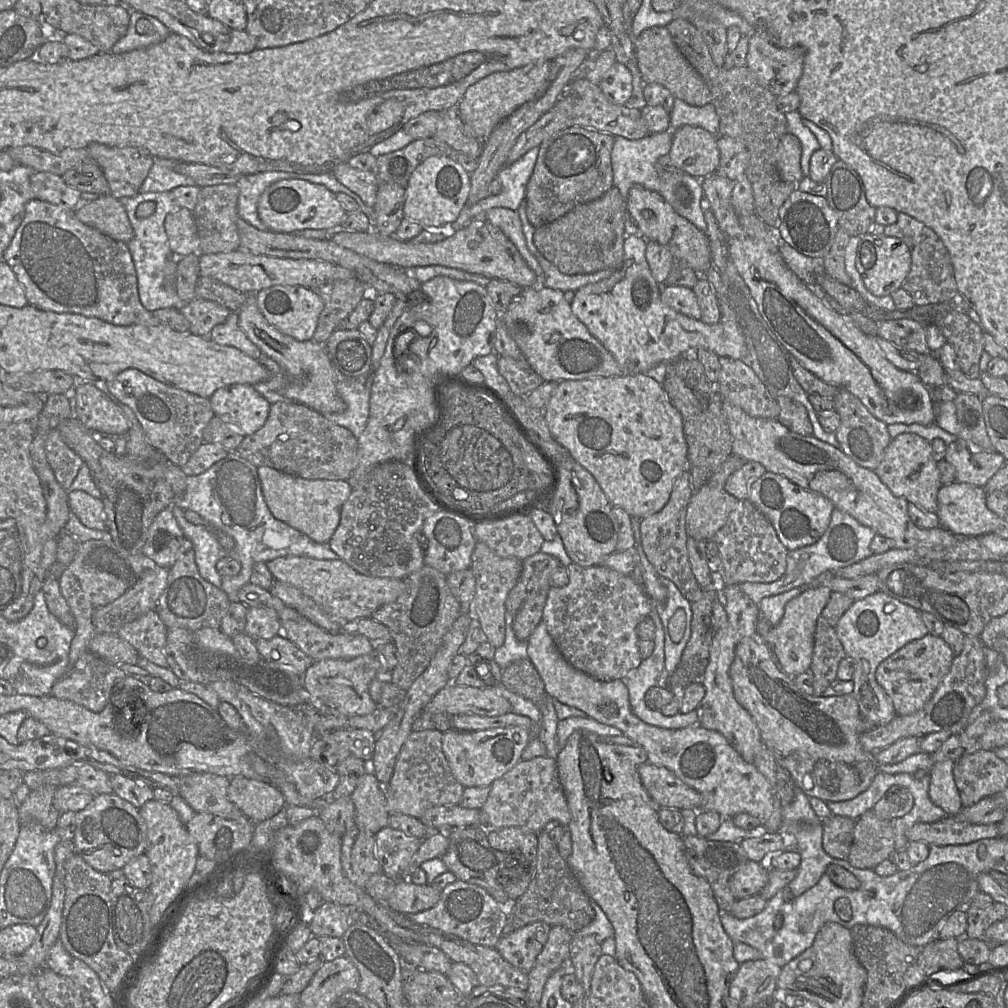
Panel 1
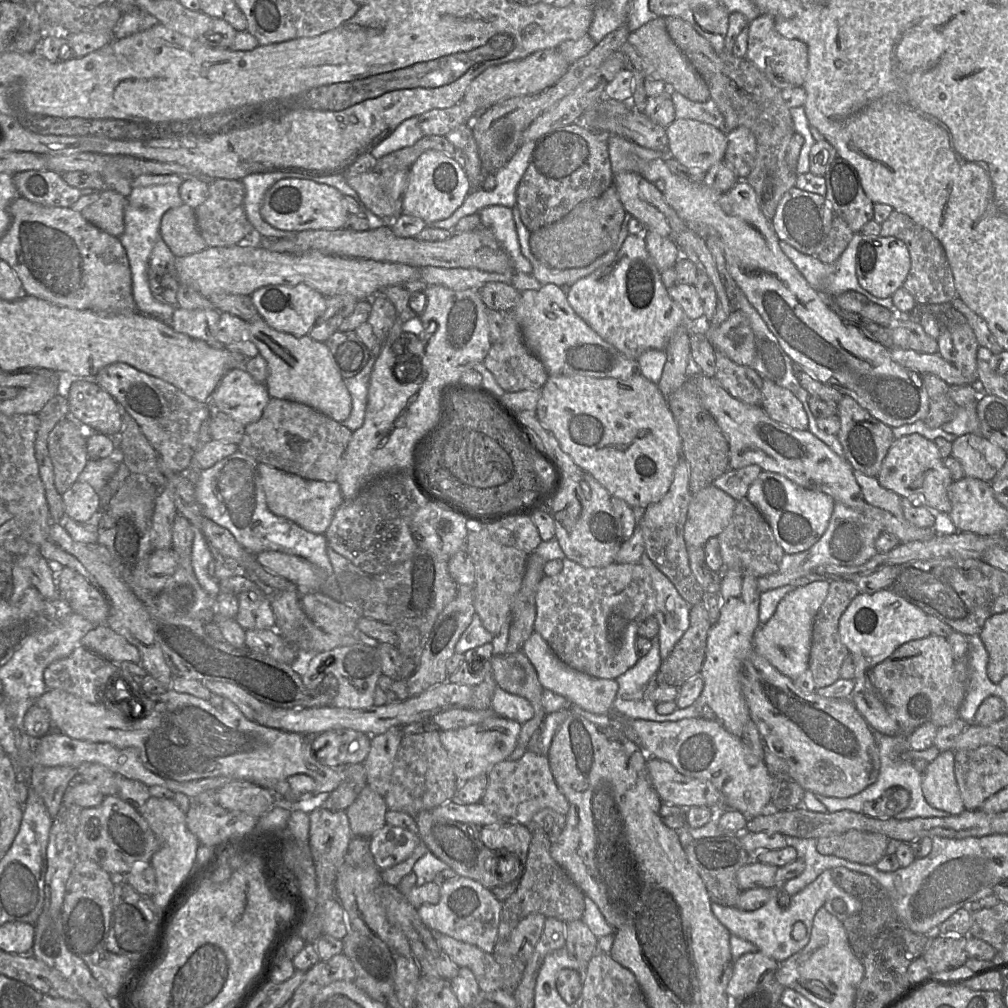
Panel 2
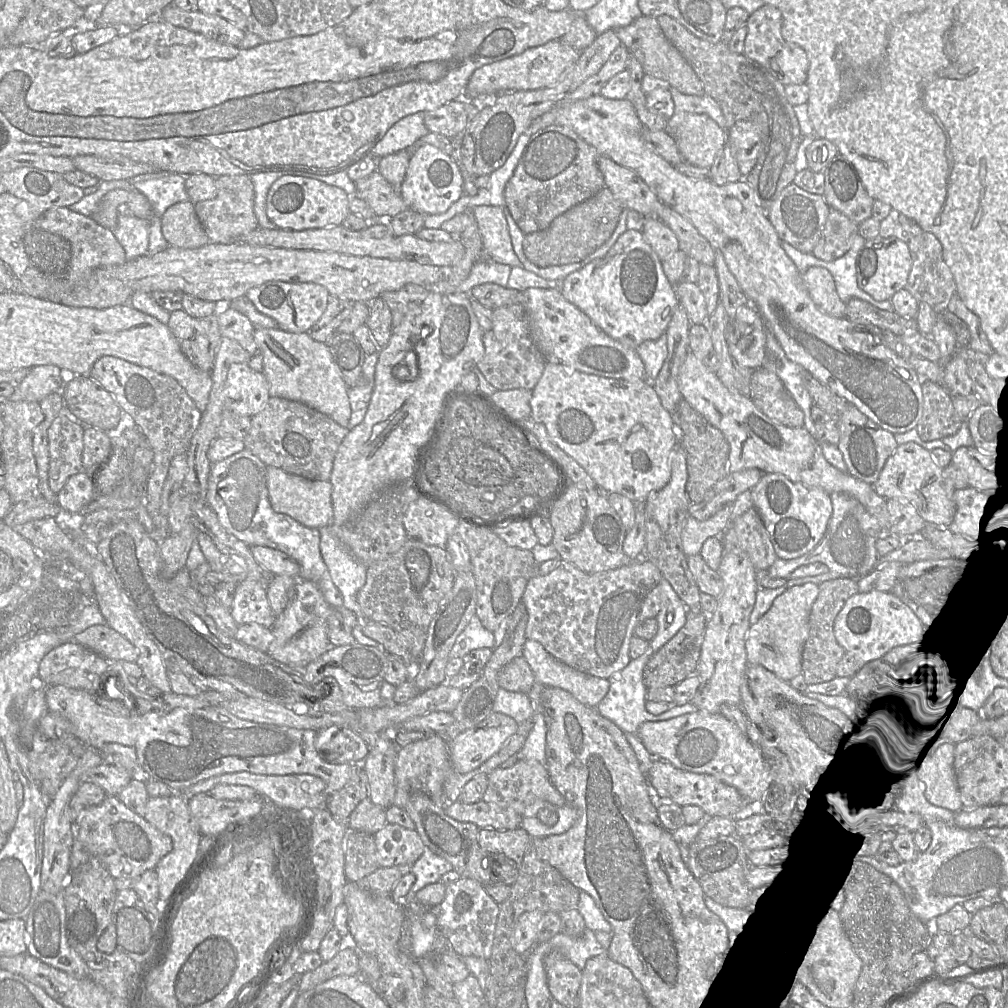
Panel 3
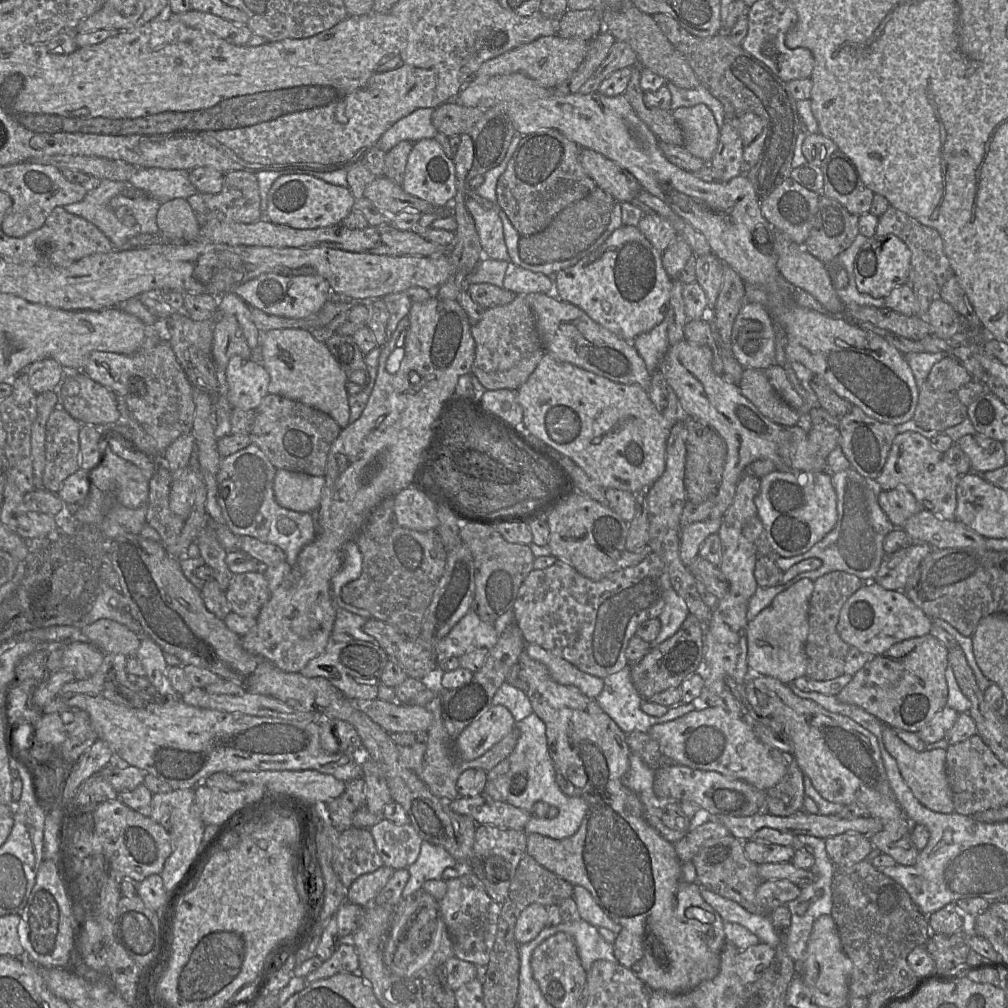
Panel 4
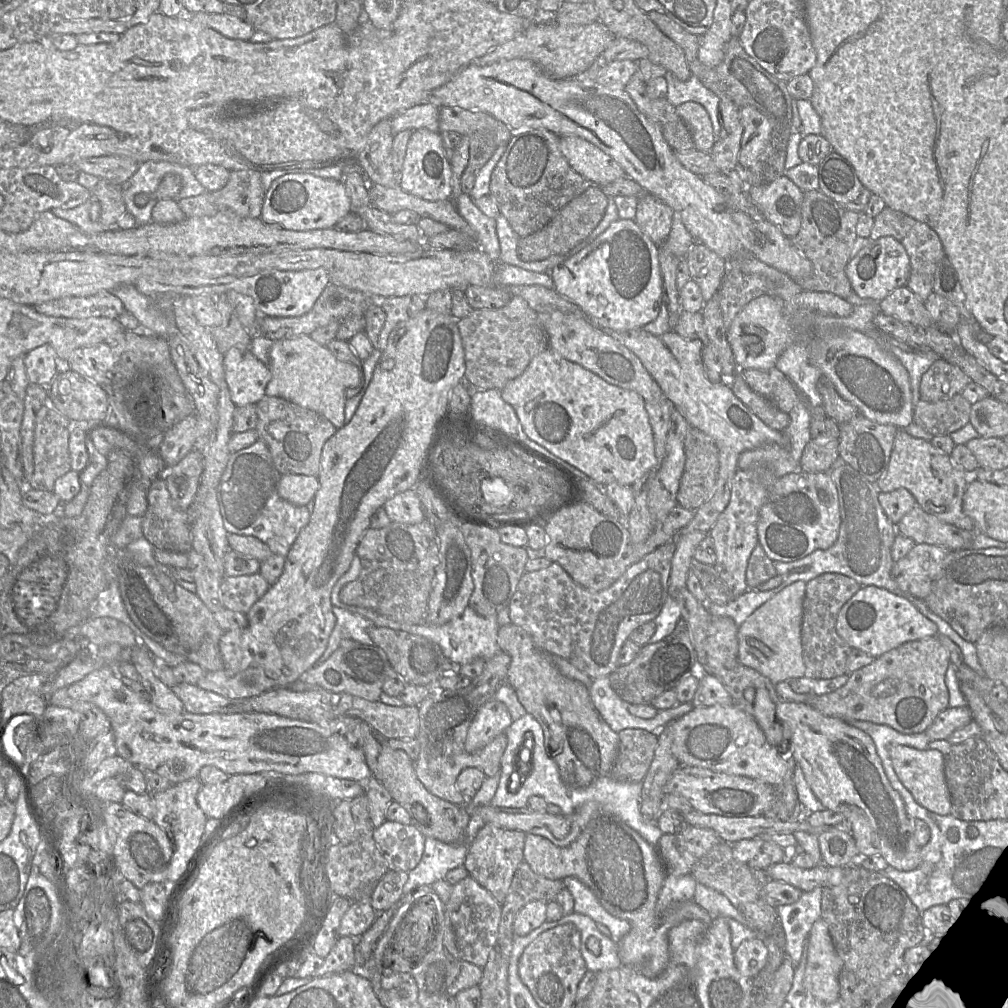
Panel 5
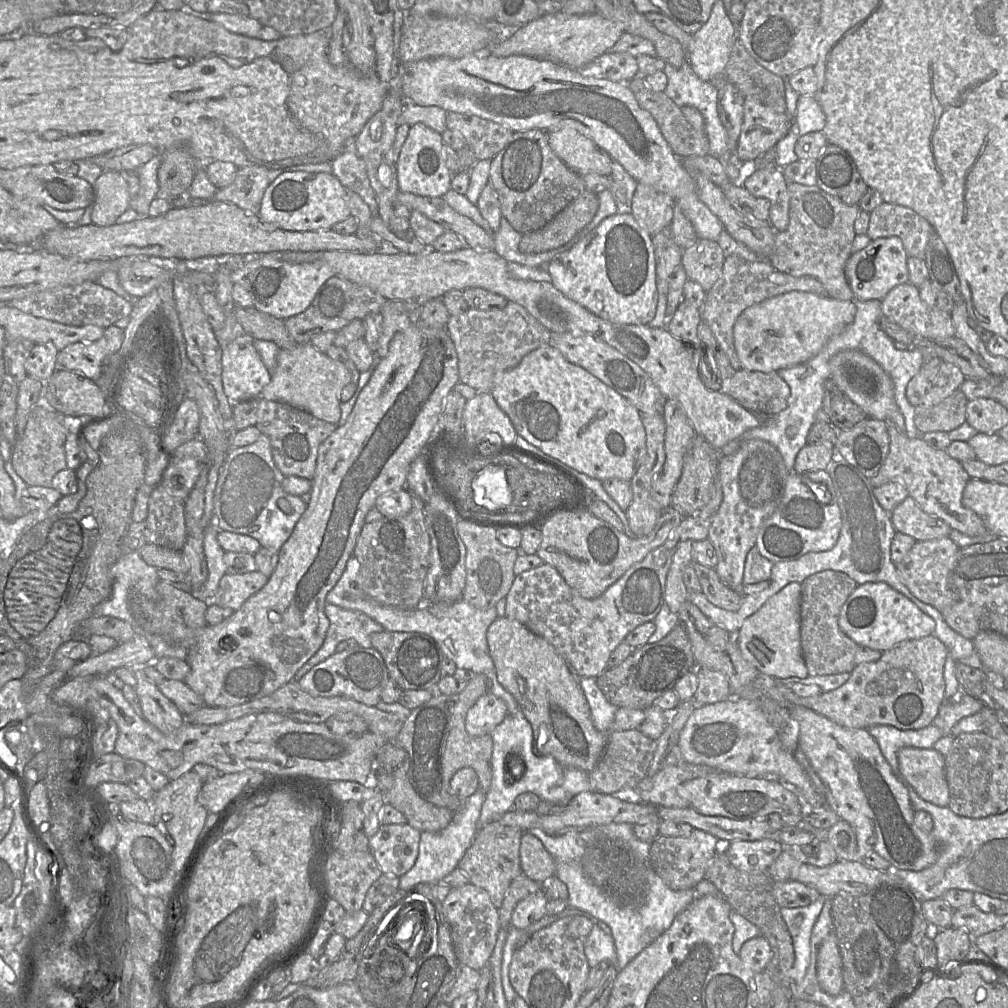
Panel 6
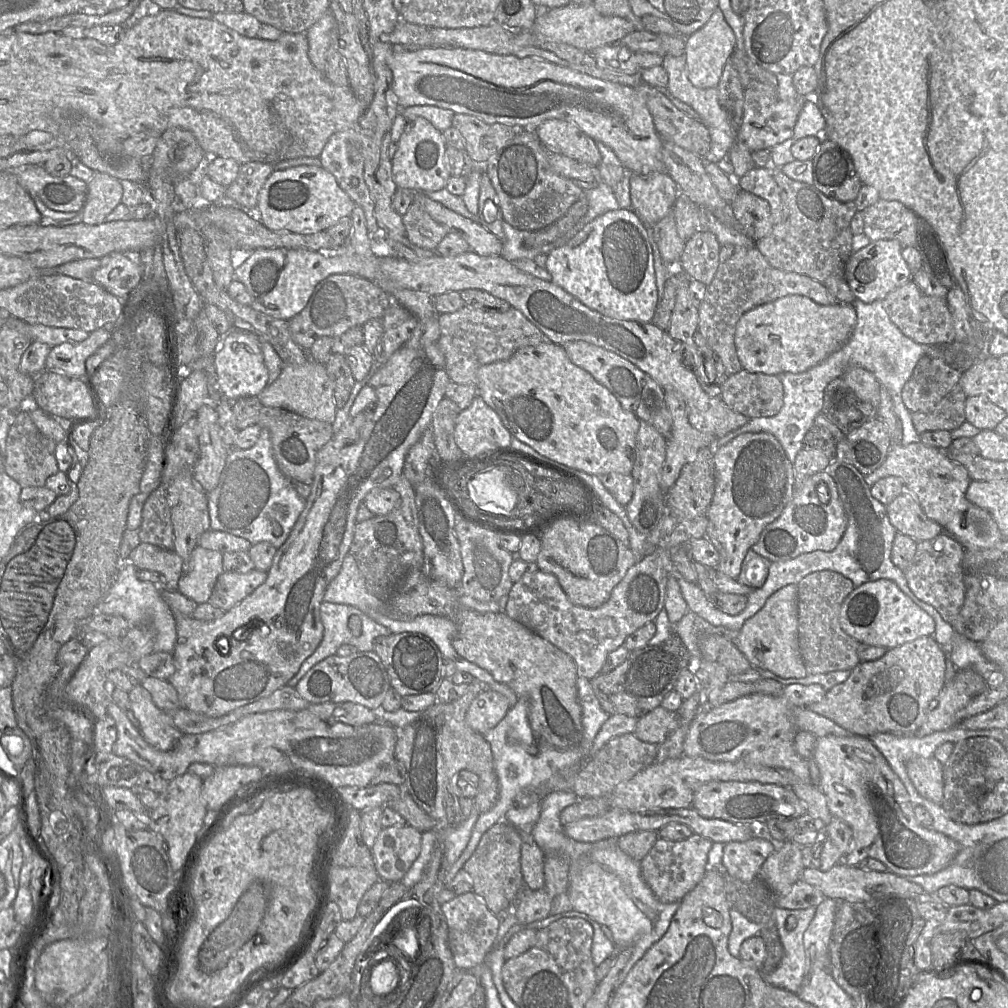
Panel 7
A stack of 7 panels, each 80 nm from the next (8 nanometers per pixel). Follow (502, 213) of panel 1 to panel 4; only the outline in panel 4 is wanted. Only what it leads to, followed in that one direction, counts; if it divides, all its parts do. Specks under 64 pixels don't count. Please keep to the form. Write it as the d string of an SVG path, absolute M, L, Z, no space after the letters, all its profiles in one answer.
M469 197L466 207L474 219L484 258L509 262L503 224L498 213L494 209L483 208Z

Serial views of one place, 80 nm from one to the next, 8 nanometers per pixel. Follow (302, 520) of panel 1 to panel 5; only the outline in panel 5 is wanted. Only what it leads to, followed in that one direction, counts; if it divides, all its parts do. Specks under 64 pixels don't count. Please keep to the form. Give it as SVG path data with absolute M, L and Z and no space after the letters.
M301 474L281 475L278 485L279 496L296 506L307 506L313 501L319 488L318 477Z

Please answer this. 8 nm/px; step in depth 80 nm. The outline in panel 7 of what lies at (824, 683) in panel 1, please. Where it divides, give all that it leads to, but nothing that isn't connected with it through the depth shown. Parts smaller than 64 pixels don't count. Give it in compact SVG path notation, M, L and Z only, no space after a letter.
M818 571L807 575L798 584L798 644L801 658L808 675L835 671L852 671L859 663L857 649L860 643L847 635L840 626L839 614L842 603L854 589L853 583L833 571Z

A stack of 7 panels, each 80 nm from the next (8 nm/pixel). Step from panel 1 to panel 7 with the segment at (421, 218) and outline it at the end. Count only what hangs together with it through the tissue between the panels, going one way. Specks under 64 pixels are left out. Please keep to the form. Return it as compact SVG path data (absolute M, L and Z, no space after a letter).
M418 117L408 121L392 158L393 179L397 187L413 192L435 192L446 188L451 177L447 147L443 133L427 119Z

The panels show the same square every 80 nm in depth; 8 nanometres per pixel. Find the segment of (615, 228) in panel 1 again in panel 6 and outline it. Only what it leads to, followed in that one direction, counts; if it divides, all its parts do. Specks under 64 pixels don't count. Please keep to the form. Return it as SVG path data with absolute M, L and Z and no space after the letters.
M585 190L543 228L524 234L519 251L537 254L563 246L591 222L598 208L597 193Z

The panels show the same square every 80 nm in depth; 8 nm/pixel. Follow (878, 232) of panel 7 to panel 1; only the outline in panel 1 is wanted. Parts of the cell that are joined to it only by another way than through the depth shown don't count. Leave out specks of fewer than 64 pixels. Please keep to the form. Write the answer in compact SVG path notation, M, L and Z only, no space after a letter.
M903 212L898 213L894 224L885 226L883 235L901 239L911 254L911 269L903 288L915 305L927 305L958 300L958 287L950 255L938 235L928 226Z

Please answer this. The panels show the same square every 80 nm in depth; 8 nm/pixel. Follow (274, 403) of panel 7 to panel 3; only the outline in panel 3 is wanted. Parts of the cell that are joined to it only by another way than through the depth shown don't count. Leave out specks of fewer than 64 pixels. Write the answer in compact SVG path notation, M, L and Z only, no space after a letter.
M280 328L255 329L254 340L263 358L263 372L269 383L269 396L298 401L332 418L342 427L348 426L351 407L348 387L344 382L329 348L325 343L315 341L309 333L292 333Z

